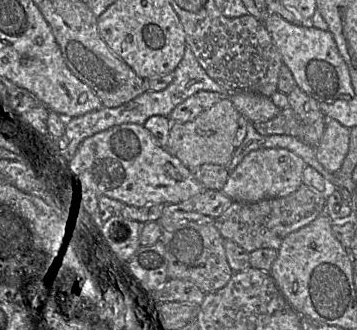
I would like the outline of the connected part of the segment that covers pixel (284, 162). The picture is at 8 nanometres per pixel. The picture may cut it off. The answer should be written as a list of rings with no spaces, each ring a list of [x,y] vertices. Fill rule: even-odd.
[[[264,148],[249,152],[229,173],[221,190],[236,202],[257,202],[268,198],[286,197],[303,184],[307,164],[298,155],[283,148]]]

